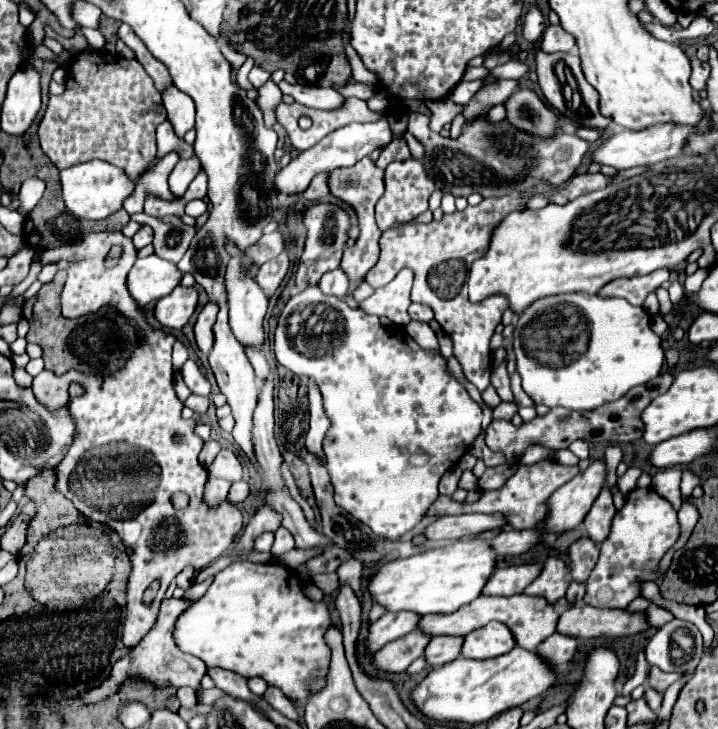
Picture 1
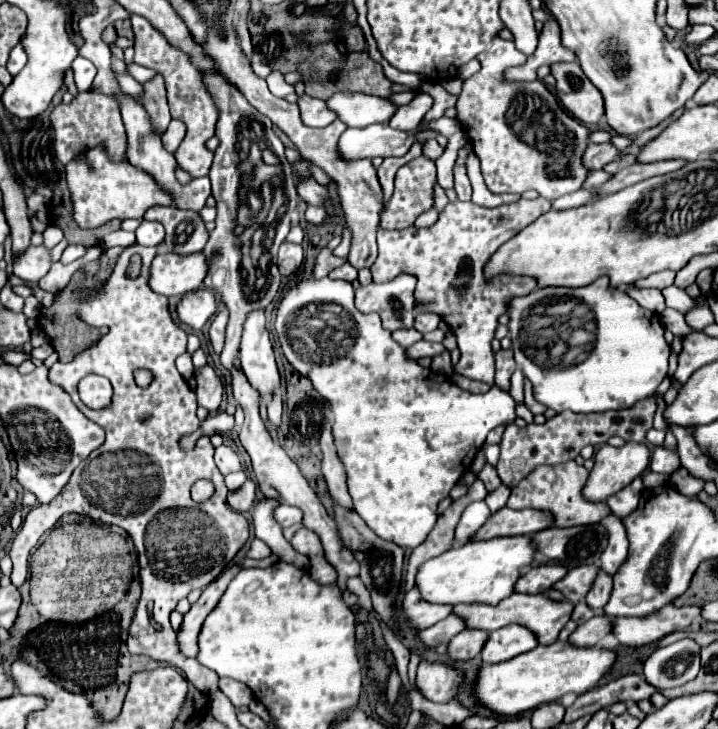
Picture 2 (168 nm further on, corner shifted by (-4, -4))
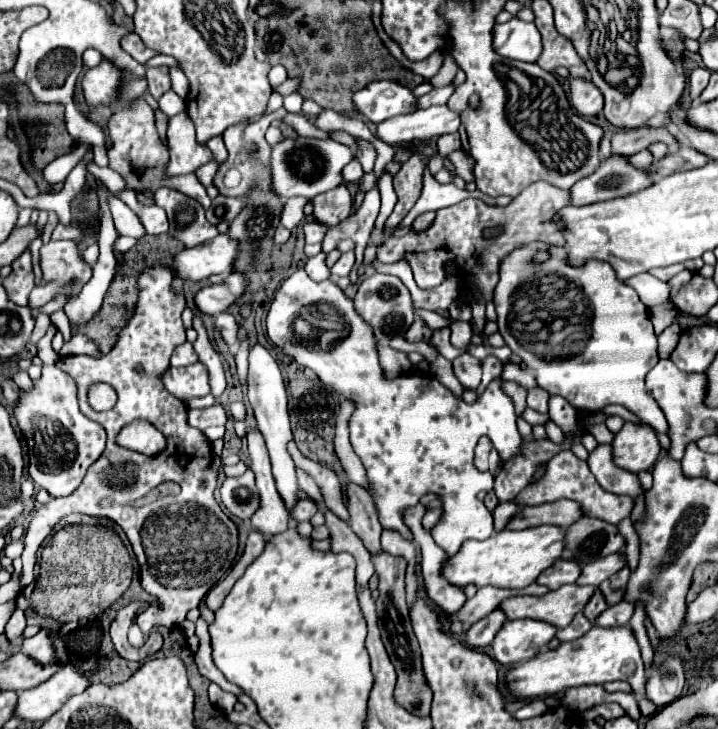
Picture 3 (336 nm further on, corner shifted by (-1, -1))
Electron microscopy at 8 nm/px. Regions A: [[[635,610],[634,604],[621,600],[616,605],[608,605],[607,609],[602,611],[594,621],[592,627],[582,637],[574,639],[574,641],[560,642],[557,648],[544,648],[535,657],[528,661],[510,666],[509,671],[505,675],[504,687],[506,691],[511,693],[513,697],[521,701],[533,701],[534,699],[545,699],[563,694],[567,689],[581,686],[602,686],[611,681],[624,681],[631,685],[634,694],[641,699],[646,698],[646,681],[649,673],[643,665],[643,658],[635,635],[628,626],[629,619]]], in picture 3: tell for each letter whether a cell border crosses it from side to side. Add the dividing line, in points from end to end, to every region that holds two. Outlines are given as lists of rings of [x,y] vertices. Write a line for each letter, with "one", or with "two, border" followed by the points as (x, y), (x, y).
A: two, border (592, 626), (610, 627), (627, 626)

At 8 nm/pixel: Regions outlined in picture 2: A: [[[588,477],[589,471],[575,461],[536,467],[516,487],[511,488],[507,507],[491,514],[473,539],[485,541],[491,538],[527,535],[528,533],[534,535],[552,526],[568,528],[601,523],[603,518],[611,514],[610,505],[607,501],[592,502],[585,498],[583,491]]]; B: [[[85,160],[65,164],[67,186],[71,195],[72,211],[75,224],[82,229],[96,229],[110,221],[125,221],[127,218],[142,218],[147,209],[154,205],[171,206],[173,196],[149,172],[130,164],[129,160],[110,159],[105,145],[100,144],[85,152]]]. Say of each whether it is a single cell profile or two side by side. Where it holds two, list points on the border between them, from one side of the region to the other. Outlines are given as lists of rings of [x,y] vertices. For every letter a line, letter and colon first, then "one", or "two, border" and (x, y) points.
A: two, border (507, 507), (513, 509), (533, 507), (539, 510), (547, 510), (553, 516), (555, 525)
B: one

